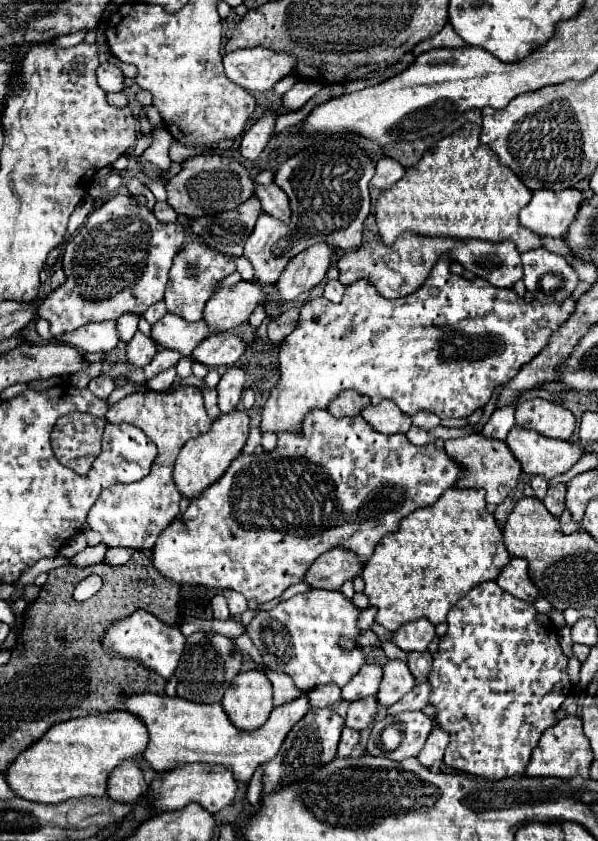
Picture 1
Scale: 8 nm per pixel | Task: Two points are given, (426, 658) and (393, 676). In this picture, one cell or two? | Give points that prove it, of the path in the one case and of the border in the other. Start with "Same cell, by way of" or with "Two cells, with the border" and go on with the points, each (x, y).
Two cells, with the border (407, 661), (408, 667), (410, 668), (412, 675), (416, 678), (417, 684)

